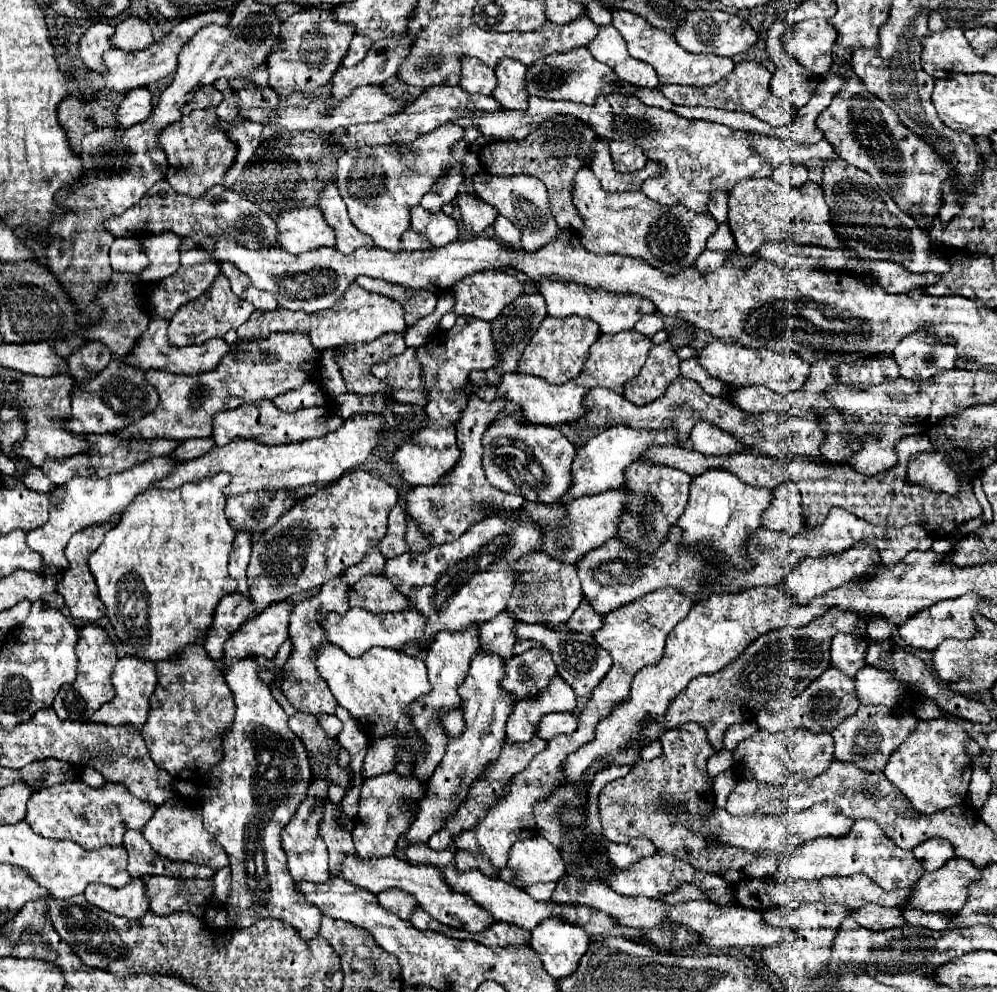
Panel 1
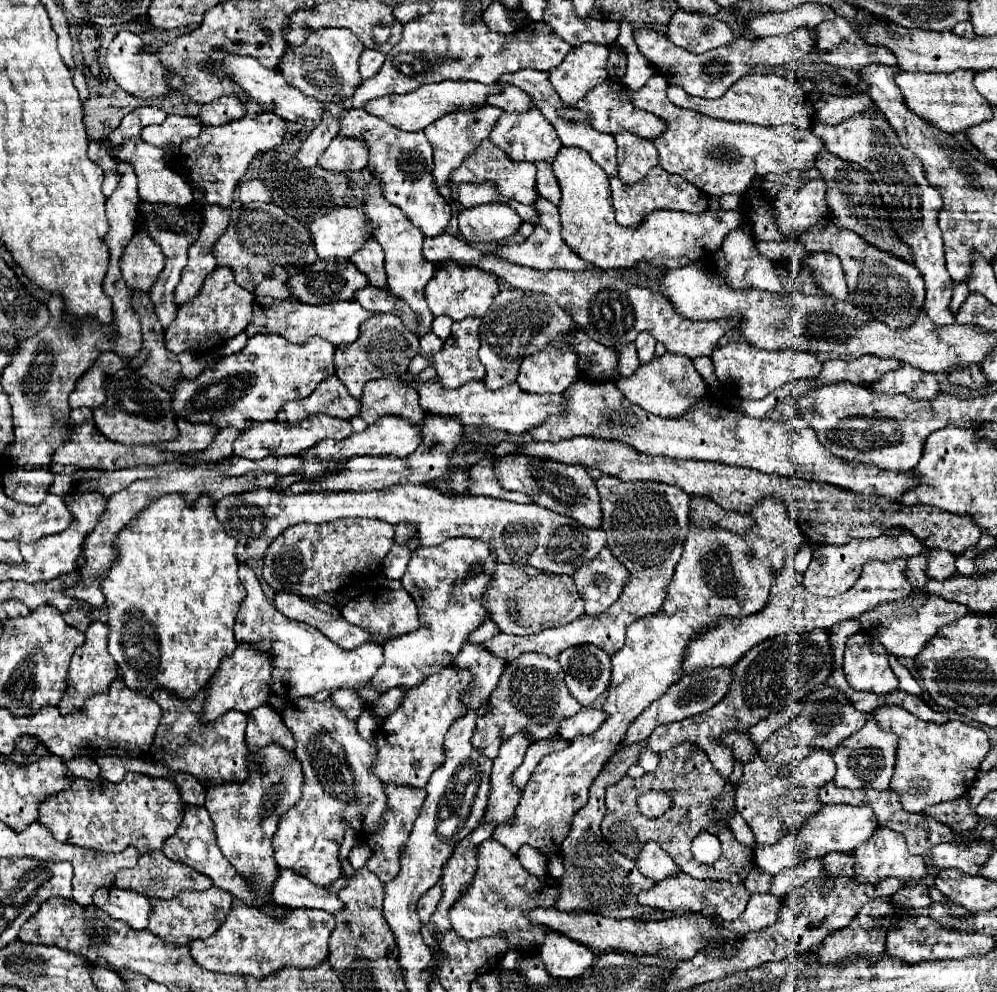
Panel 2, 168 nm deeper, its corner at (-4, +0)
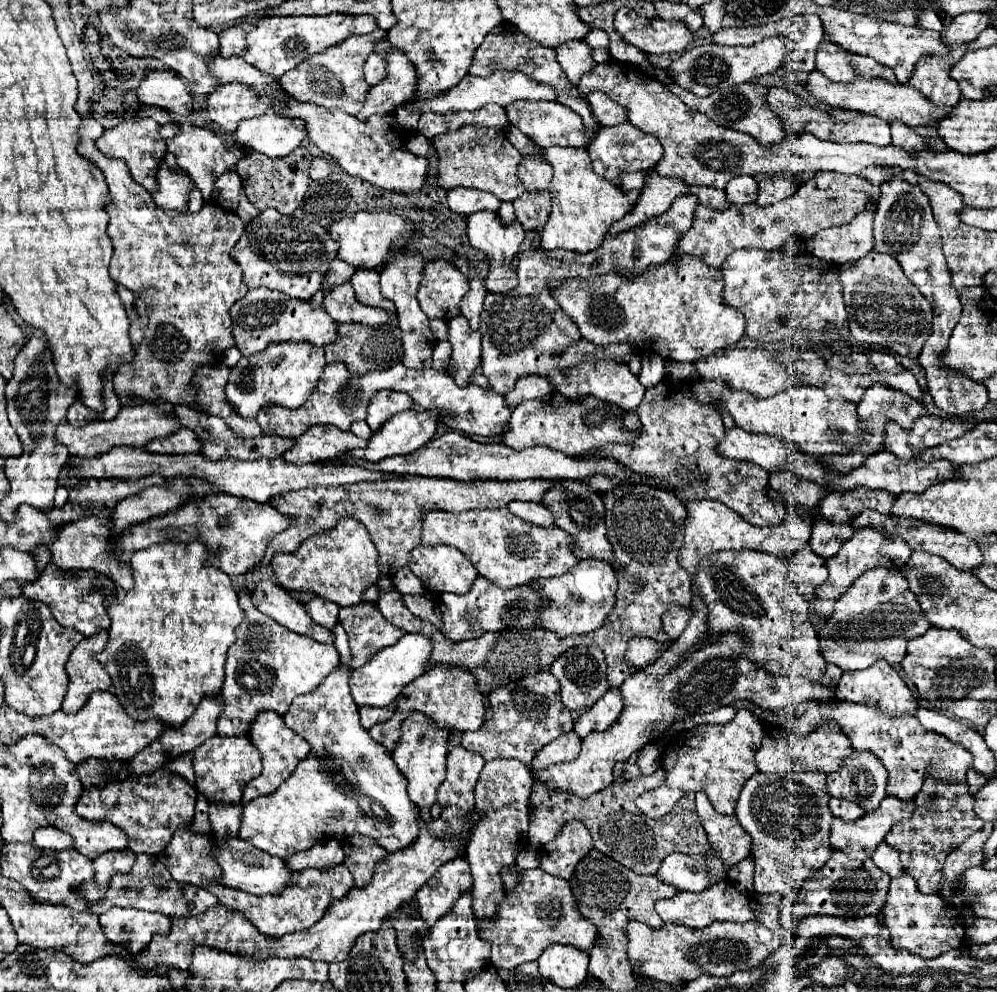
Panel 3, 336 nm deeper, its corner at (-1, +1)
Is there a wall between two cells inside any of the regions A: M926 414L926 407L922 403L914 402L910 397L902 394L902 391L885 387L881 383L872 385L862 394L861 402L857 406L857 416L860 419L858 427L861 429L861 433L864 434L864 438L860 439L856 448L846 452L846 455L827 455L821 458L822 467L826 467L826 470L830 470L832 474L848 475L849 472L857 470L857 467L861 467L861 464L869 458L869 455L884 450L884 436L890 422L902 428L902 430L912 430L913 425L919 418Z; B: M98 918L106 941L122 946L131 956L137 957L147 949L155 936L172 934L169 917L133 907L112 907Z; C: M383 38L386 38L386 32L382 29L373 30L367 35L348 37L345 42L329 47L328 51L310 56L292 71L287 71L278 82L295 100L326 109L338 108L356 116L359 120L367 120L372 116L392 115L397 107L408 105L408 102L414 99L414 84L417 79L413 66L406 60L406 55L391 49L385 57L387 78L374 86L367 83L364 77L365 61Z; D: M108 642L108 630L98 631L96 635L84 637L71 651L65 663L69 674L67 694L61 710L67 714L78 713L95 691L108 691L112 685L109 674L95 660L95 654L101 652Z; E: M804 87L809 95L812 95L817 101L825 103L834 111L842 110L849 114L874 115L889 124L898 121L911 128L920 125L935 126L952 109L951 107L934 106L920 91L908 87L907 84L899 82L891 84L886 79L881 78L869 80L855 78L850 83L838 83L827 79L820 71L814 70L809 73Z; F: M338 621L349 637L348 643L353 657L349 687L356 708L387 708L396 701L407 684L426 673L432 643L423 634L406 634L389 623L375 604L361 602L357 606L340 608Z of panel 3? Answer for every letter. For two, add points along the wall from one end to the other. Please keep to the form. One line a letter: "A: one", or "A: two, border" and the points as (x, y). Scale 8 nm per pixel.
A: one
B: one
C: two, border (371, 86), (364, 101), (356, 116)
D: one
E: one
F: two, border (405, 634), (392, 645), (377, 651), (361, 666), (353, 670)

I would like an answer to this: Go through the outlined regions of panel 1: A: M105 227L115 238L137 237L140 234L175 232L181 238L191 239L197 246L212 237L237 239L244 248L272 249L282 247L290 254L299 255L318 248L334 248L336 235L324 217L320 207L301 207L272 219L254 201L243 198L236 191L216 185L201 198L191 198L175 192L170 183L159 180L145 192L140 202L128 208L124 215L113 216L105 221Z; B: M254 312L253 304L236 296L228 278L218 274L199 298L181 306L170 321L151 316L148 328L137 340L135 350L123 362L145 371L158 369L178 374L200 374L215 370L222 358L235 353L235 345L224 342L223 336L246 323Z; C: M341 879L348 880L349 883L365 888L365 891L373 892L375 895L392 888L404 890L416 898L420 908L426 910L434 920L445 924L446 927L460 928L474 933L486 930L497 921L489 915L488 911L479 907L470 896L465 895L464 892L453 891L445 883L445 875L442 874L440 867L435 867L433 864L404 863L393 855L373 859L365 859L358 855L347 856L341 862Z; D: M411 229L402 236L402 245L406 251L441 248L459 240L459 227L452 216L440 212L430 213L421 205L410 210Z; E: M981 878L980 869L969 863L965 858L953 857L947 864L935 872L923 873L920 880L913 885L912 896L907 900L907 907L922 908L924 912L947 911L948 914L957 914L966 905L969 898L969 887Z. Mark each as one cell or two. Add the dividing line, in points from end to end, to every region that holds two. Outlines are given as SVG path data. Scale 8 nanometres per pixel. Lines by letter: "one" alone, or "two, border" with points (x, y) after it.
A: two, border (275, 219), (276, 241), (281, 246)
B: two, border (170, 321), (166, 336), (175, 346), (199, 344), (214, 337), (222, 338)
C: one
D: two, border (410, 229), (421, 232), (431, 246)
E: one

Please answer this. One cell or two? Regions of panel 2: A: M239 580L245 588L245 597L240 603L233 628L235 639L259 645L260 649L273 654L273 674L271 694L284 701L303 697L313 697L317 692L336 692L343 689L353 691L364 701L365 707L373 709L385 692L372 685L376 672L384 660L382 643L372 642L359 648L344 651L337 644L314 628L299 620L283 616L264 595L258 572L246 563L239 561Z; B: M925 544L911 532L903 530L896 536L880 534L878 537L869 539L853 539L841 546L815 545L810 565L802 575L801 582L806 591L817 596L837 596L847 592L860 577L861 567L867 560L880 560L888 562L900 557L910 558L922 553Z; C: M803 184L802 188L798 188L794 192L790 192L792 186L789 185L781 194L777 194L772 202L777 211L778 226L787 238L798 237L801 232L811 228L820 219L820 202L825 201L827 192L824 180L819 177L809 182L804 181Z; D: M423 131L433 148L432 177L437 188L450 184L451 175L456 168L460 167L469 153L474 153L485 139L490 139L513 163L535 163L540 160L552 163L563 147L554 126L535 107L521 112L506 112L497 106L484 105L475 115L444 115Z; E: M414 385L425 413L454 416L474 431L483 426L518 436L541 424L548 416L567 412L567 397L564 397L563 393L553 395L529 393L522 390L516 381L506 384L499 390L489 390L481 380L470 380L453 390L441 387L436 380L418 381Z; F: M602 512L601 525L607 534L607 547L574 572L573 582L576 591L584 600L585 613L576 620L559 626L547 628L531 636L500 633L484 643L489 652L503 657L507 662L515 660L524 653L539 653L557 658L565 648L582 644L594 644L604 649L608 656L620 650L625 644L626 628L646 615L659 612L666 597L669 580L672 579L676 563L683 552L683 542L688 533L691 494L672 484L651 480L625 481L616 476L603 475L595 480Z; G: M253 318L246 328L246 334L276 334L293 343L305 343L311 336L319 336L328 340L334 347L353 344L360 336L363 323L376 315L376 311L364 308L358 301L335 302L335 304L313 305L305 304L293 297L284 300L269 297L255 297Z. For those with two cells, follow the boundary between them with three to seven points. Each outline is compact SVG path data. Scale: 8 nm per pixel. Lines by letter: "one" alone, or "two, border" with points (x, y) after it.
A: one
B: one
C: one
D: two, border (503, 111), (494, 120), (488, 132), (489, 138)
E: one
F: two, border (607, 546), (627, 569), (629, 576), (619, 597), (602, 613), (596, 615), (585, 613)
G: one

